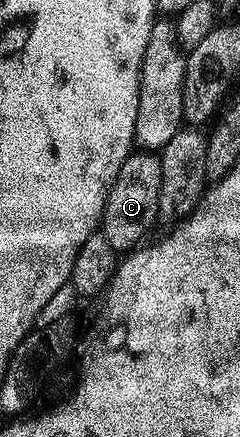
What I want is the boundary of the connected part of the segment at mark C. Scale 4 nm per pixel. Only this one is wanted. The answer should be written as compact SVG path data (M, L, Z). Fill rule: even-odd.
M145 149L135 150L120 165L116 181L108 193L100 224L100 234L108 237L108 245L119 253L129 253L143 242L142 239L158 223L158 202L160 201L161 158Z

